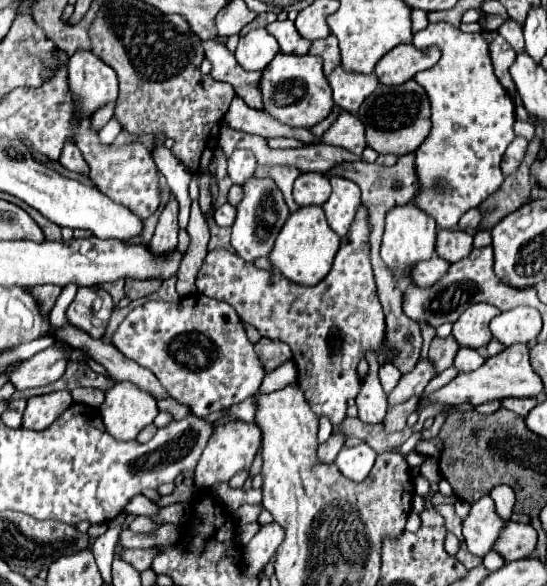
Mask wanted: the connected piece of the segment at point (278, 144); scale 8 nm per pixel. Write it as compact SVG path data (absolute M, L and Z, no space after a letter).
M276 137L268 139L268 145L275 149L291 149L300 148L300 146L306 146L306 142L302 140L296 140L296 138Z

